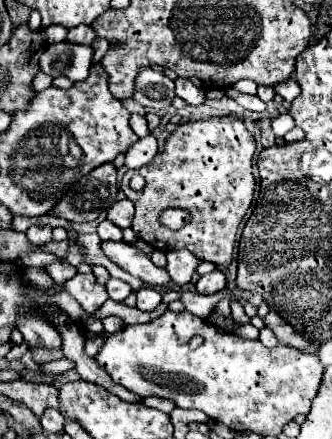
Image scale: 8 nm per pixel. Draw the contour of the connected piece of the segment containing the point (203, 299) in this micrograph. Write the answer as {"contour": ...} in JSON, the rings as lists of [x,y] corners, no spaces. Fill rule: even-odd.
{"contour":[[[227,288],[221,290],[219,294],[211,294],[211,296],[203,296],[203,294],[189,292],[189,290],[181,290],[179,294],[181,294],[181,302],[185,304],[185,308],[187,308],[191,314],[199,316],[199,318],[207,318],[207,316],[213,312],[213,308],[215,308],[215,304],[217,304],[219,300],[223,300],[223,298],[233,298],[233,292],[227,290]]]}

